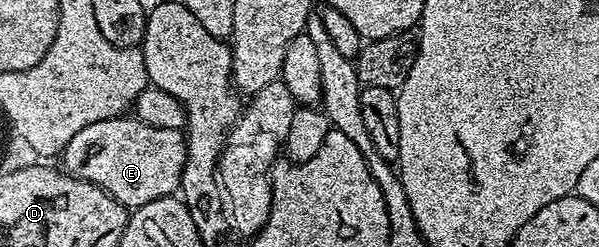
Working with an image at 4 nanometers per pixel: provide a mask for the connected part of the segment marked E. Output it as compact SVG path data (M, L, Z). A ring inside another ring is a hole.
M125 114L102 122L90 122L62 153L63 171L98 186L124 208L135 210L158 198L173 195L180 188L188 141L179 128L155 128Z

